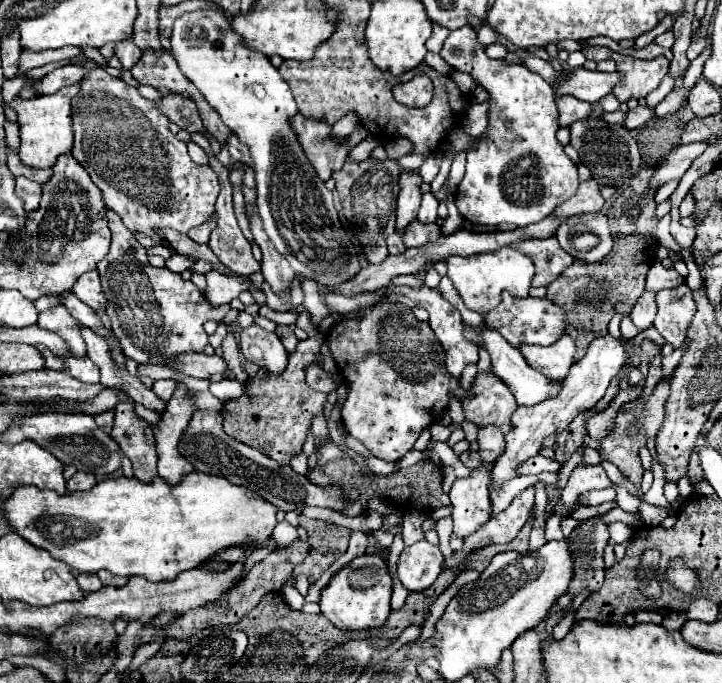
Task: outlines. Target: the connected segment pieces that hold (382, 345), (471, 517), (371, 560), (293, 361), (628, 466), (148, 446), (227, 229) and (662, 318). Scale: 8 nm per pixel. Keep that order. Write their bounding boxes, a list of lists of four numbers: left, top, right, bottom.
[[328,298,470,462],[450,470,490,538],[320,554,392,630],[220,310,326,464],[602,378,670,488],[112,402,158,482],[208,158,260,276],[654,284,696,348]]

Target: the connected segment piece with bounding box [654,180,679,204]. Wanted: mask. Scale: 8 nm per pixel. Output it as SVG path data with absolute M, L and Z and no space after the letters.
M671 180L667 183L665 183L663 186L661 186L656 194L655 194L655 201L657 204L660 202L664 202L664 200L667 200L670 195L675 191L675 189L679 185L679 180Z

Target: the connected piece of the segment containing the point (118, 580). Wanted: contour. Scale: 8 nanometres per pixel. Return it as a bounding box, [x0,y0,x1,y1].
[98,570,128,586]

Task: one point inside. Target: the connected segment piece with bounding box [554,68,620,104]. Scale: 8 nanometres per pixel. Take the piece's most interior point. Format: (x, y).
(590, 86)

